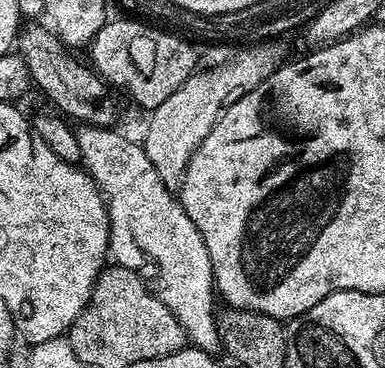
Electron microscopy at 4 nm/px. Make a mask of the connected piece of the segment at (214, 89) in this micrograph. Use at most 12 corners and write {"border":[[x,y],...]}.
{"border":[[249,44],[147,114],[146,159],[179,190],[225,109],[282,58]]}

